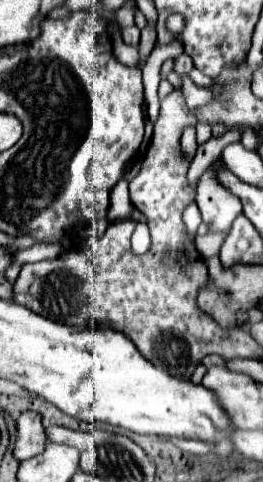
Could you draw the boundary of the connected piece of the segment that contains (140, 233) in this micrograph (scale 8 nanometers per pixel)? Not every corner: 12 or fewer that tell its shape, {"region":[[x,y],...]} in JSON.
{"region":[[136,223],[132,233],[134,255],[150,249],[150,231],[146,223]]}

